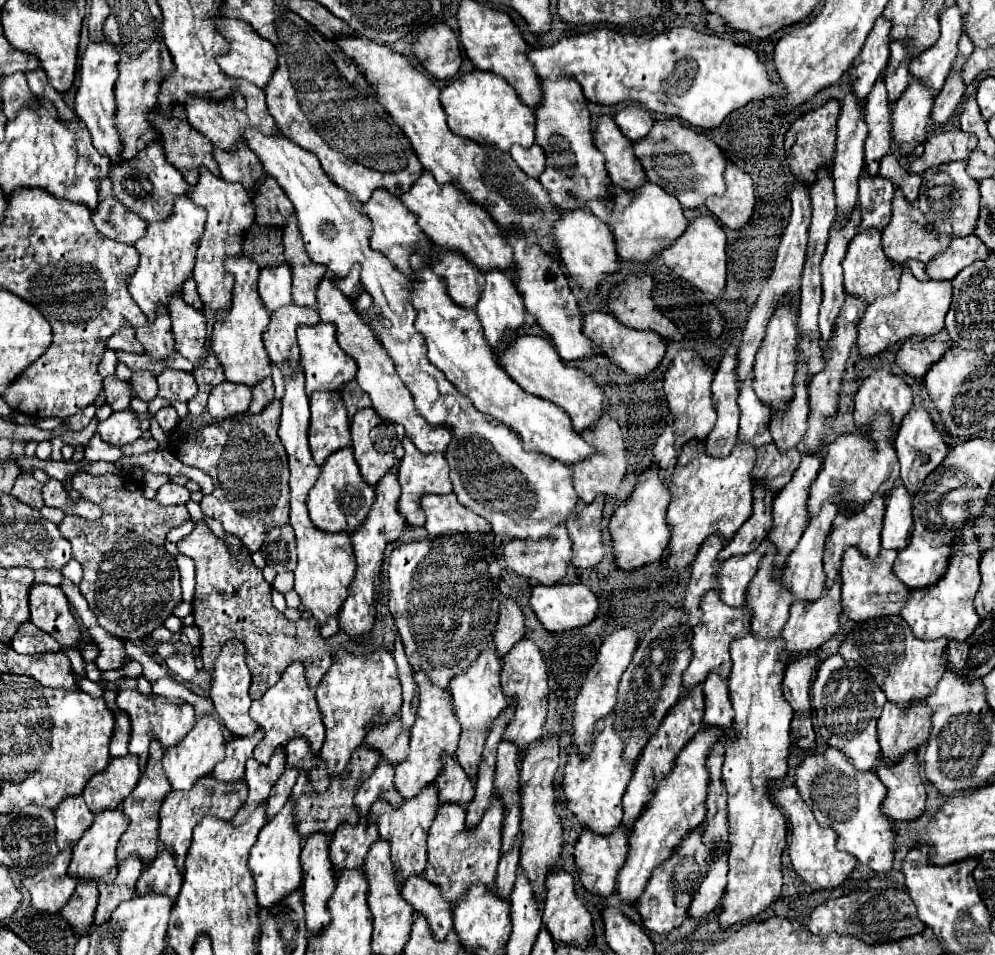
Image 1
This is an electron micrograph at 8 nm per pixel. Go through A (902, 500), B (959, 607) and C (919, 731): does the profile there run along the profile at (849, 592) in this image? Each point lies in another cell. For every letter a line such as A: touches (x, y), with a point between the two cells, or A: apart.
A: touches (889, 548)
B: touches (904, 601)
C: apart

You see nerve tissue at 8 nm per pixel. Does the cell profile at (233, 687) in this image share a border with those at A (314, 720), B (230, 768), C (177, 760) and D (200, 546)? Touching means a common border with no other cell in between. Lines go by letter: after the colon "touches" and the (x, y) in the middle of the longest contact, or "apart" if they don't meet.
A: touches (251, 716)
B: touches (243, 735)
C: touches (220, 722)
D: touches (244, 660)

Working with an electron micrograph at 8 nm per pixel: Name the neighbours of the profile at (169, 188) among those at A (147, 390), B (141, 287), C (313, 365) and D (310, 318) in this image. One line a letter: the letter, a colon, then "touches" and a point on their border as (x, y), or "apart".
A: apart
B: touches (171, 208)
C: apart
D: apart

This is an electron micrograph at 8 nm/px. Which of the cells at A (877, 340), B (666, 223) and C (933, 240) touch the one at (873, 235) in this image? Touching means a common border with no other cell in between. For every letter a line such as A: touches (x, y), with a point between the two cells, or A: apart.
A: touches (893, 292)
B: apart
C: touches (886, 255)

